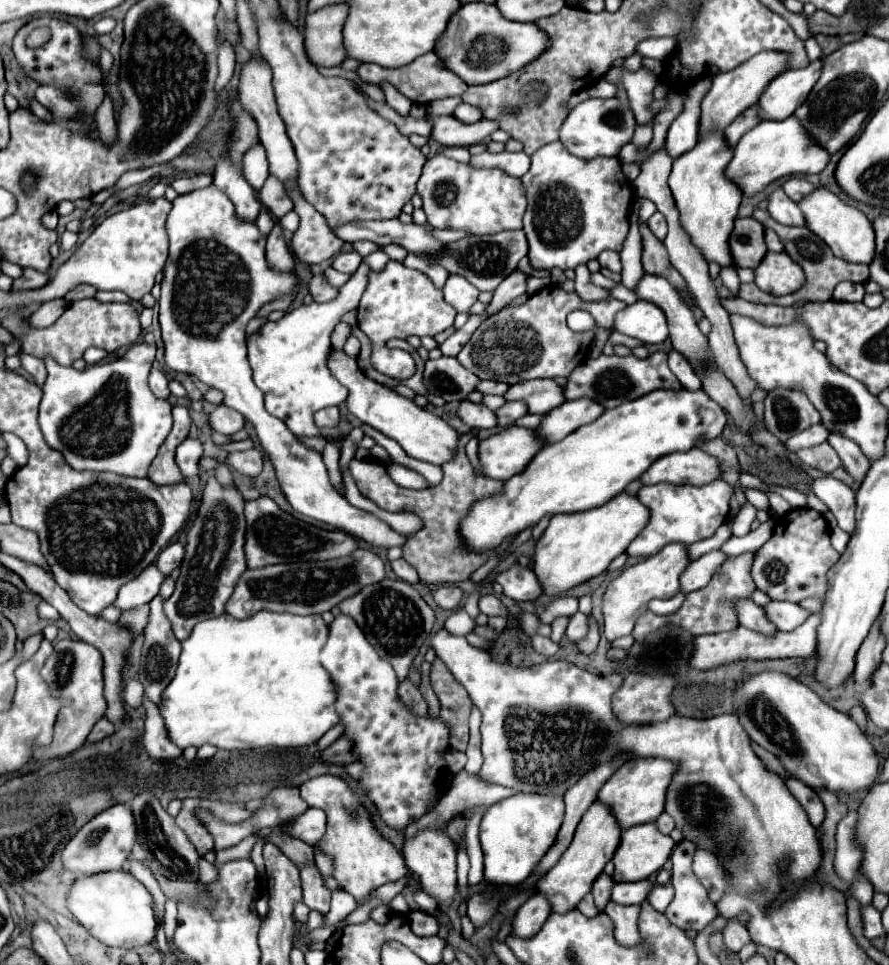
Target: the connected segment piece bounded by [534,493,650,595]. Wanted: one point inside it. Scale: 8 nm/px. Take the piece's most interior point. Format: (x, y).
(576, 546)

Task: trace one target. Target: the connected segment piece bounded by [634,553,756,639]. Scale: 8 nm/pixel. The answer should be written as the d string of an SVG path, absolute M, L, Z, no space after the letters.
M744 553L744 555L738 555L738 557L728 557L728 561L716 571L712 581L704 589L688 593L682 607L672 615L656 615L652 611L642 613L636 621L640 625L640 635L634 635L634 639L642 639L642 637L646 637L646 633L652 633L654 629L660 629L662 625L668 625L668 623L680 625L686 631L690 631L692 635L722 633L722 631L730 631L730 629L738 627L738 619L736 619L734 607L732 607L732 599L750 597L750 593L756 589L752 577L750 577L752 561L754 561L752 553Z

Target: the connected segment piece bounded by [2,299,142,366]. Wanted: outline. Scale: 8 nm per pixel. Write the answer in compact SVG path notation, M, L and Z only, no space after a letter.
M82 299L68 305L66 313L62 313L54 325L42 329L31 329L26 320L28 318L21 312L10 313L2 319L2 327L20 339L24 353L38 359L52 357L58 365L63 366L71 366L92 345L112 353L124 345L134 345L142 333L138 313L130 303L100 303L98 299Z

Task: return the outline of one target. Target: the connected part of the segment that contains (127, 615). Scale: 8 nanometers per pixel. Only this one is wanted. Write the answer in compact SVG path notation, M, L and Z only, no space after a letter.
M140 605L136 609L128 609L120 615L120 623L126 625L126 627L132 627L134 629L134 635L142 633L144 627L146 627L146 621L148 621L148 611L150 611L150 605Z

